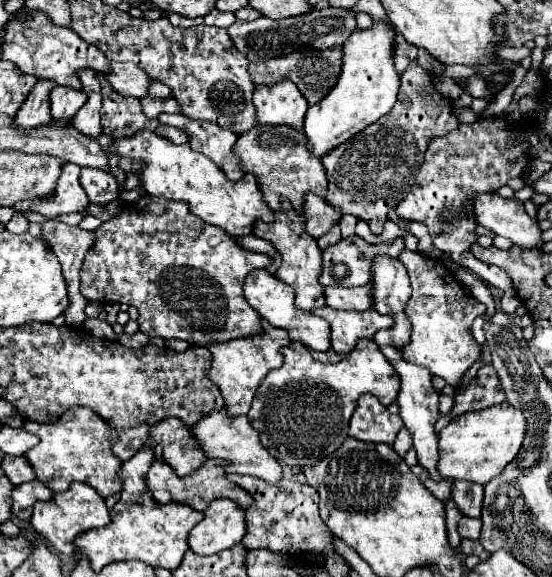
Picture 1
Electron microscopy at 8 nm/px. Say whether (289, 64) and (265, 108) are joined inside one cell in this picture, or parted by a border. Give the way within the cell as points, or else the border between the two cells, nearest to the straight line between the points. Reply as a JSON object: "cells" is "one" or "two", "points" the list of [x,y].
{"cells":"two","points":[[255,85],[274,85],[274,83],[279,83],[280,81],[290,80],[302,92],[309,106]]}

